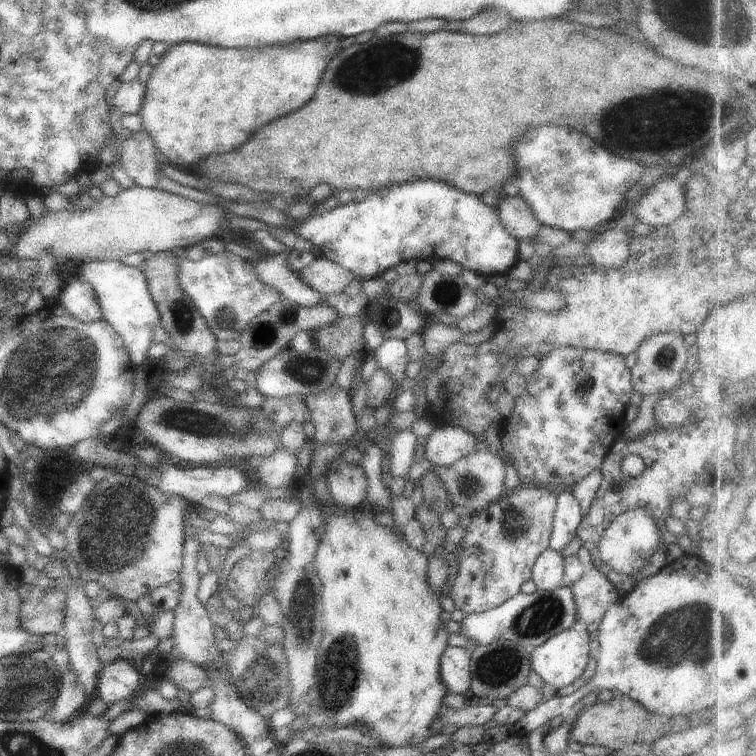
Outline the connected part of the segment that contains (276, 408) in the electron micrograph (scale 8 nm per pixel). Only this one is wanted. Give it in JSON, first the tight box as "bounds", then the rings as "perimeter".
{"bounds":[261,396,311,428],"perimeter":[[[301,396],[266,397],[261,408],[280,428],[294,422],[302,425],[303,422],[311,420],[306,402]]]}

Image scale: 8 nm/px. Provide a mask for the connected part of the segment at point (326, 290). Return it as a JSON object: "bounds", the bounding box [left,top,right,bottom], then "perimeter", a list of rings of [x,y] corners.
{"bounds":[297,256,357,295],"perimeter":[[[322,256],[302,268],[297,275],[306,286],[323,295],[344,293],[348,284],[357,280],[354,274]]]}

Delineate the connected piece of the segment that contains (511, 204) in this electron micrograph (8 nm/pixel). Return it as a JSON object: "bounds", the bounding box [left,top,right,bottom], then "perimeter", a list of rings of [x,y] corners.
{"bounds":[497,195,543,240],"perimeter":[[[502,195],[499,203],[497,211],[500,222],[515,239],[530,240],[538,234],[543,224],[538,222],[530,206],[520,195],[515,197]]]}

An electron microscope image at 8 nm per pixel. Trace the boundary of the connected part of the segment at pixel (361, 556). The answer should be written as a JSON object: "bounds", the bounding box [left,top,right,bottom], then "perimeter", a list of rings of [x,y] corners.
{"bounds":[305,503,449,746],"perimeter":[[[320,503],[318,508],[322,512],[324,518],[324,536],[318,542],[316,554],[314,554],[314,564],[316,566],[318,578],[320,578],[320,598],[321,598],[321,613],[323,618],[323,635],[318,647],[318,662],[316,662],[316,678],[312,690],[308,692],[308,698],[305,702],[309,705],[307,712],[311,715],[310,725],[316,728],[326,728],[326,726],[346,727],[351,724],[364,724],[370,728],[371,736],[376,740],[377,746],[419,746],[430,736],[434,736],[441,732],[444,722],[442,722],[442,708],[444,704],[444,696],[448,694],[448,688],[442,684],[440,660],[442,652],[449,647],[448,635],[444,630],[445,622],[442,621],[442,608],[440,607],[440,598],[432,592],[430,584],[428,584],[428,570],[429,556],[416,548],[412,548],[406,542],[401,532],[396,528],[383,526],[378,522],[378,519],[373,511],[364,511],[364,507],[359,508],[340,508],[334,504]]]}

